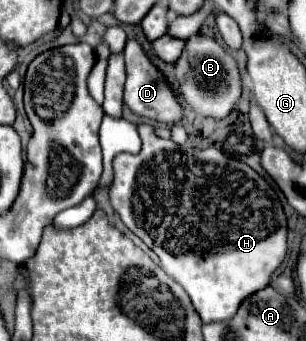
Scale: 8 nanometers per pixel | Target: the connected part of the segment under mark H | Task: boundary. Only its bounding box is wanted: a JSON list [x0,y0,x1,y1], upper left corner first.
[110,124,288,322]

